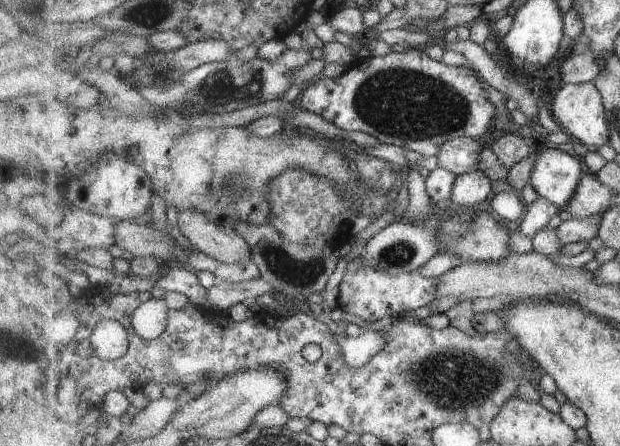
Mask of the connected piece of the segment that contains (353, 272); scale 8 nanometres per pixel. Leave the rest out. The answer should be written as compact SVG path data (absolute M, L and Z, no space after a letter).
M358 254L343 272L343 281L339 286L338 306L343 312L359 316L367 322L376 322L385 316L394 317L408 310L422 308L438 299L438 284L441 276L424 277L420 270L392 276L382 272L378 264L362 268L362 254Z

